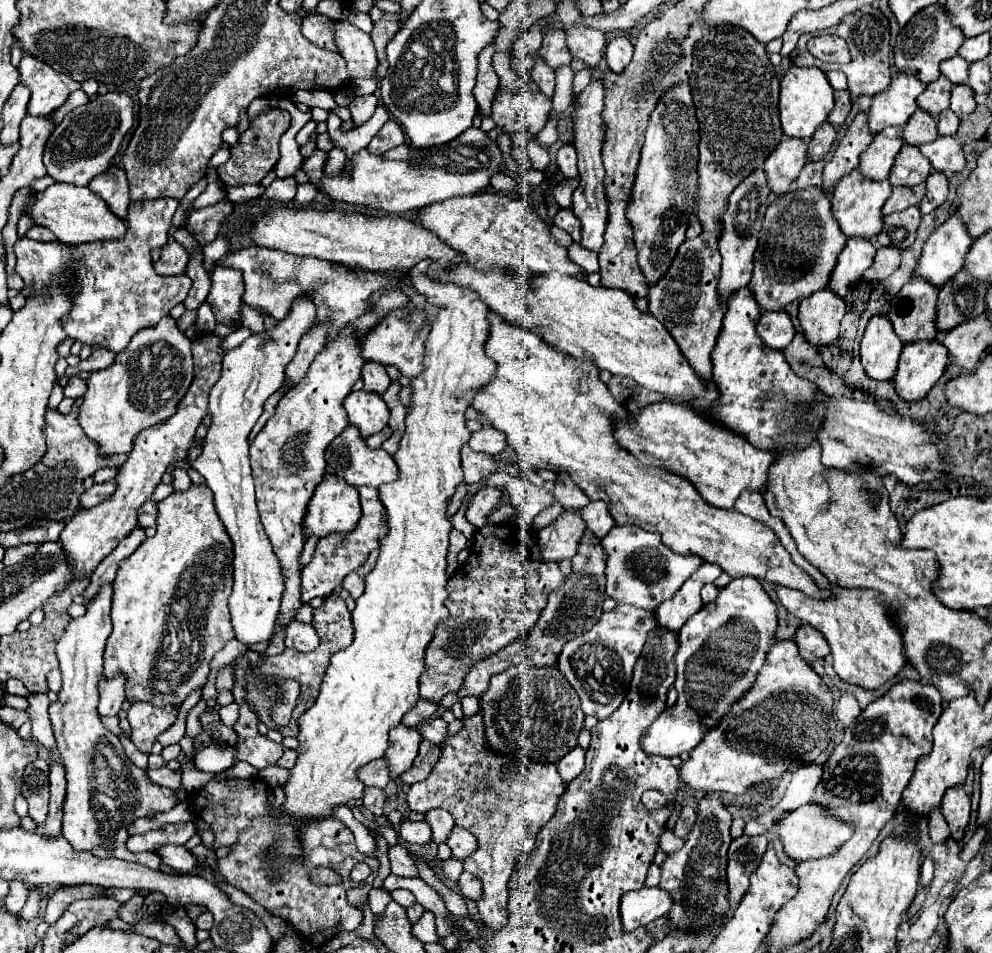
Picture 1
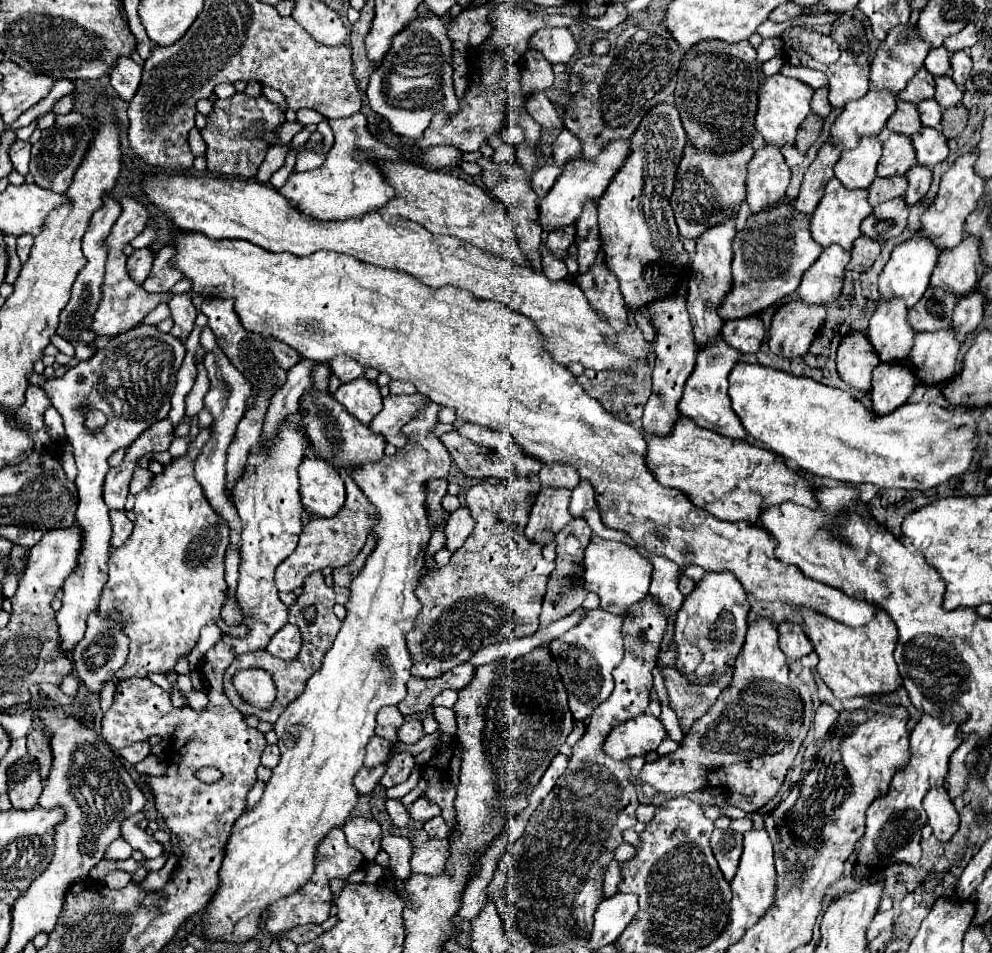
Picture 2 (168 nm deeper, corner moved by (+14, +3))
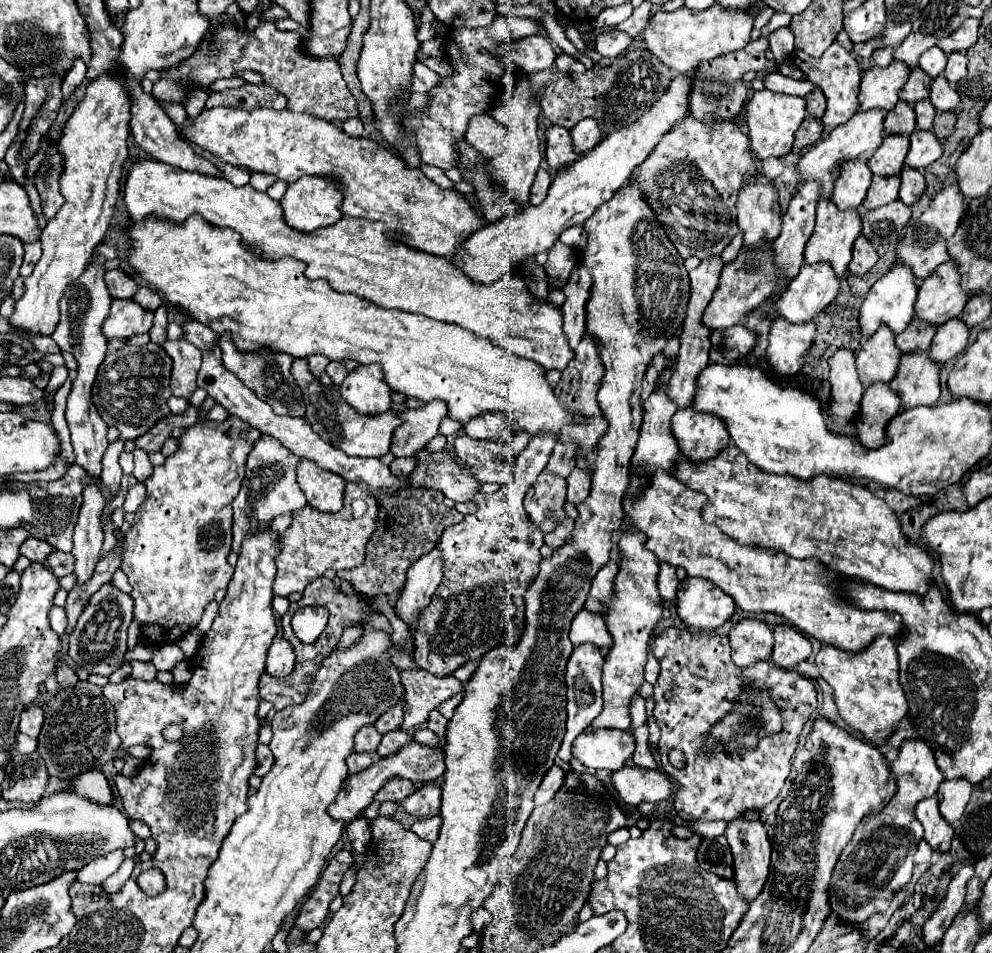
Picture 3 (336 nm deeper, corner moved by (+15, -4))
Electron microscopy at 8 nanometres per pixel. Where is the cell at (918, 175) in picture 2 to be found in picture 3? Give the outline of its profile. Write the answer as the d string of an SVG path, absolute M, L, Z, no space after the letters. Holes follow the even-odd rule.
M904 167L902 173L900 173L900 179L902 179L902 187L900 187L900 199L902 203L906 205L914 205L924 189L926 189L926 181L924 181L924 175L912 167Z

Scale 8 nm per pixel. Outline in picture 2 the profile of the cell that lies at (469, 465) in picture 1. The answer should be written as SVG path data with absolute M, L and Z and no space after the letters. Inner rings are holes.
M451 430L441 436L441 442L449 450L455 466L469 478L517 478L515 466L491 448L479 446L469 438Z

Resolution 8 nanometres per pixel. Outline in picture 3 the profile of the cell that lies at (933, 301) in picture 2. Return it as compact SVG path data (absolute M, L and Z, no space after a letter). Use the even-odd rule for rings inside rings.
M914 317L910 325L904 329L904 333L896 335L896 345L902 353L912 353L918 349L926 351L930 349L934 333L936 333L936 325L928 325L926 321L920 321L918 317Z

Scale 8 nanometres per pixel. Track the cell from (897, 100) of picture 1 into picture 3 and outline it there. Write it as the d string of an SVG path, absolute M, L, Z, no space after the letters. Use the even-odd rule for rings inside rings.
M858 111L852 115L852 119L844 125L838 125L824 141L816 143L806 155L802 155L802 159L798 161L798 171L800 171L800 181L808 181L808 179L818 179L822 183L822 197L830 197L832 193L832 181L840 175L840 165L848 159L856 159L856 157L866 157L872 155L880 143L882 143L882 125L884 125L884 117L886 111Z

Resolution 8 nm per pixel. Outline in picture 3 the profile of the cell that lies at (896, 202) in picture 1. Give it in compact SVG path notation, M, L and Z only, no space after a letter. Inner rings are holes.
M872 177L872 185L868 189L868 195L864 199L864 207L876 209L882 205L888 205L898 199L898 189L900 189L900 177Z

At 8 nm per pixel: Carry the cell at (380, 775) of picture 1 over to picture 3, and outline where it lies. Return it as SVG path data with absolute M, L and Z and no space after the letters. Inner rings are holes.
M366 725L356 733L356 751L360 753L370 753L376 751L380 745L380 733L376 731L374 725Z

